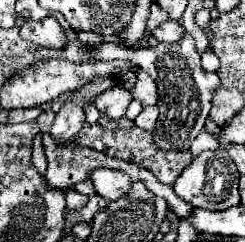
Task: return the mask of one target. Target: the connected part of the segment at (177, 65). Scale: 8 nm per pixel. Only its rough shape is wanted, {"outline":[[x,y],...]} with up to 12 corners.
{"outline":[[189,35],[171,45],[91,45],[98,61],[129,60],[159,91],[161,149],[189,149],[209,117],[219,75]]}

